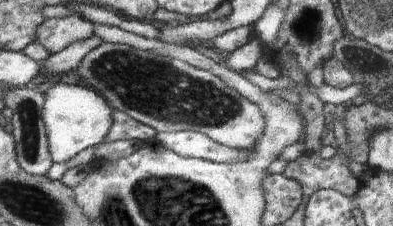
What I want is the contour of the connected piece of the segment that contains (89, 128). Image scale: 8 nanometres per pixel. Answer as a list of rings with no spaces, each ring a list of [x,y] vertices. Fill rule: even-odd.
[[[54,82],[53,84],[50,84],[45,89],[45,102],[44,102],[44,108],[42,110],[42,118],[43,123],[47,132],[47,138],[48,138],[48,148],[50,150],[50,156],[53,163],[63,163],[71,160],[74,156],[77,156],[82,150],[85,150],[85,148],[91,148],[92,146],[96,146],[101,142],[101,140],[106,141],[105,136],[107,136],[107,132],[109,132],[109,128],[111,128],[111,122],[113,122],[113,118],[111,118],[111,114],[113,114],[113,109],[111,108],[111,105],[100,95],[95,92],[95,90],[91,90],[91,88],[86,87],[83,84],[62,84]]]

